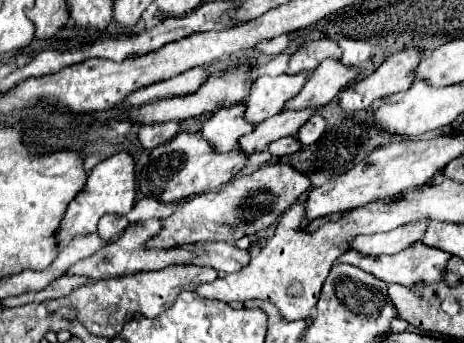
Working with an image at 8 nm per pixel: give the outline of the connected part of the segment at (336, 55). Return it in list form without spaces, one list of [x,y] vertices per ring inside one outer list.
[[[334,40],[308,42],[302,50],[292,54],[288,74],[314,72],[316,66],[320,66],[320,62],[326,60],[326,58],[332,58],[332,60],[340,60],[342,58],[342,50],[340,50],[340,46]]]

